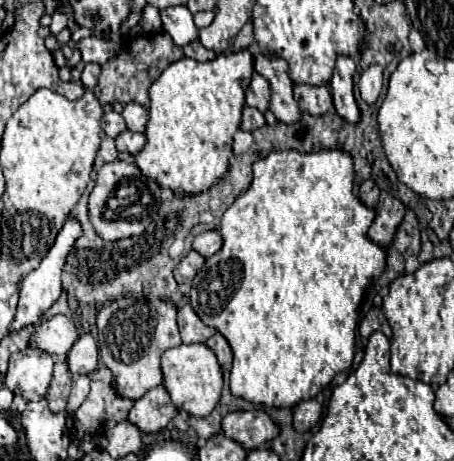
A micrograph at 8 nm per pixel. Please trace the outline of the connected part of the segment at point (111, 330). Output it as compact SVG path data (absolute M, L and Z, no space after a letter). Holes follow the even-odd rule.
M121 297L111 305L105 305L97 313L97 329L99 329L99 355L105 367L111 369L115 377L115 389L121 397L139 399L149 389L163 383L163 373L159 365L159 357L169 347L183 343L205 343L217 331L207 327L193 307L187 303L177 307L171 299L145 299L145 297ZM181 331L181 337L179 337Z

